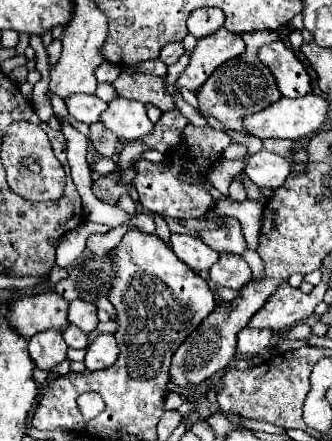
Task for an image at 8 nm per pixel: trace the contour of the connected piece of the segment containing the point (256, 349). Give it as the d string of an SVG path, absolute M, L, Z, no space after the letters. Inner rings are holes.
M245 327L237 335L237 353L239 355L257 355L269 345L271 337L273 337L271 329Z

